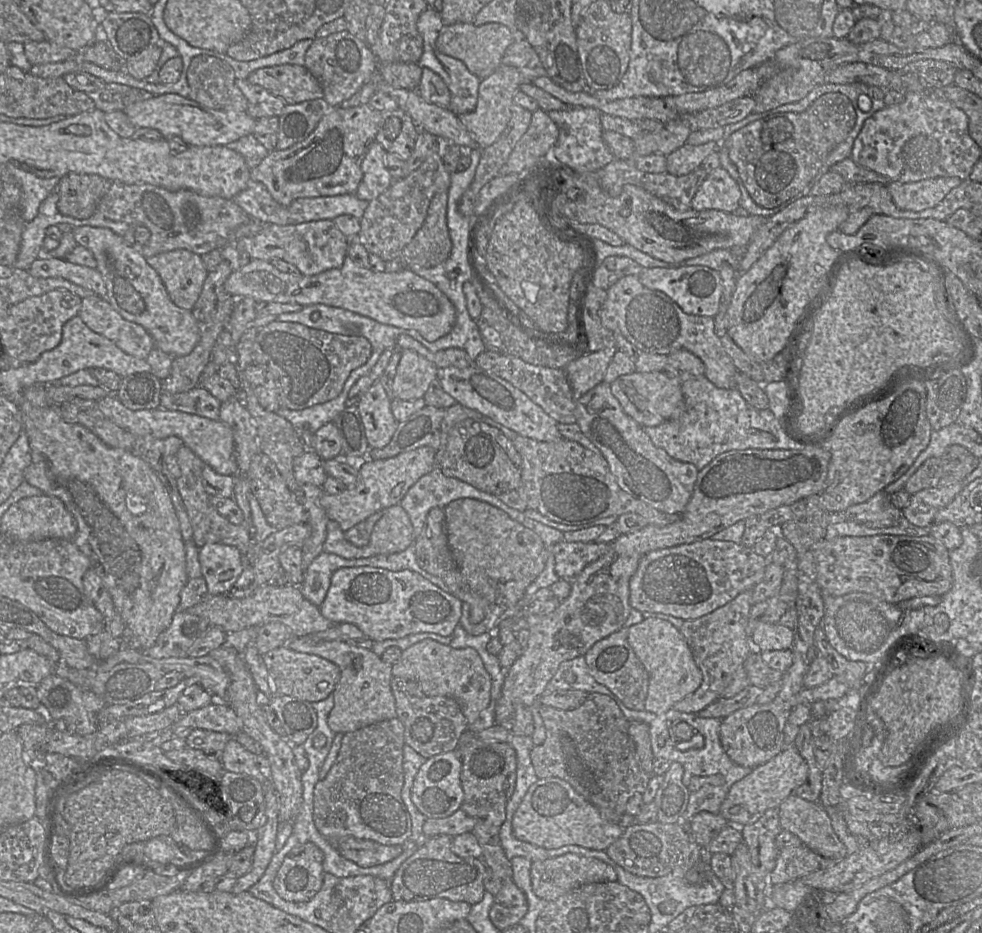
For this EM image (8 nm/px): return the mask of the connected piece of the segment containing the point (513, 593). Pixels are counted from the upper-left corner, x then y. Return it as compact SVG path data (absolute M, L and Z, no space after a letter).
M463 498L444 507L448 545L468 587L491 604L512 607L544 570L548 557L541 538L486 502Z

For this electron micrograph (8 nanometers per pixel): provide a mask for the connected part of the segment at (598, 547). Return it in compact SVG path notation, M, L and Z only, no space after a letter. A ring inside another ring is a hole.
M562 540L552 547L555 572L560 579L572 582L590 563L609 550L609 543L583 543Z

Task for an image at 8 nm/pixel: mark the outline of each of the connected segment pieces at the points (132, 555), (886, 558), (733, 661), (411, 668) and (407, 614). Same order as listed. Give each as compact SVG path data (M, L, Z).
M36 384L25 389L20 396L20 410L32 456L31 464L24 471L25 480L42 490L44 494L60 498L71 512L77 522L77 532L73 538L73 543L89 558L91 568L100 575L111 594L115 608L126 625L126 642L124 644L126 643L127 647L145 651L153 646L159 634L170 626L174 613L179 610L180 593L189 579L186 573L186 542L182 538L179 520L169 493L156 472L133 451L110 447L83 425L66 422L62 418L60 406L48 405L45 385Z
M929 534L823 538L812 546L812 553L823 601L825 596L864 592L897 605L916 597L941 597L952 587L949 550Z
M752 589L741 592L732 601L728 602L722 607L717 608L713 612L694 620L685 620L680 628L681 633L684 635L691 651L695 663L701 670L703 678L699 688L686 696L681 701L674 704L672 709L697 714L704 710L710 704L721 698L723 691L732 681L736 670L743 666L748 654L752 651L751 637L747 634L747 624L752 603Z
M426 639L402 651L399 660L392 665L392 674L418 683L428 696L453 698L470 725L490 703L492 680L480 655L473 648L454 649L450 645Z
M360 566L343 567L333 573L319 609L333 624L354 624L374 642L382 642L418 633L452 636L460 623L462 604L461 600L414 571L394 572Z

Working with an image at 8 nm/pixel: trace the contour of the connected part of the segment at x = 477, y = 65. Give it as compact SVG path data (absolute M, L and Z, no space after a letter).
M456 23L443 26L436 39L436 49L442 54L460 60L470 73L483 80L502 64L502 57L512 42L512 33L502 24L486 23L474 26L472 23Z

